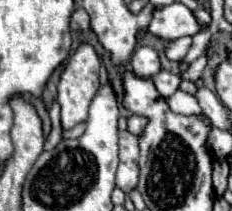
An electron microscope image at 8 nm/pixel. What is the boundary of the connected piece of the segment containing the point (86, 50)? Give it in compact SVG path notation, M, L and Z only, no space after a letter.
M81 44L65 64L59 78L57 100L61 104L61 126L69 130L87 120L89 104L99 88L99 56L91 44Z

